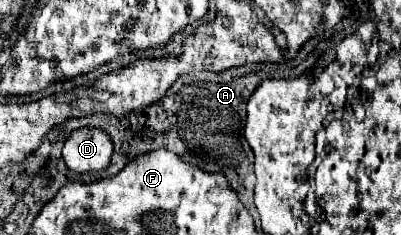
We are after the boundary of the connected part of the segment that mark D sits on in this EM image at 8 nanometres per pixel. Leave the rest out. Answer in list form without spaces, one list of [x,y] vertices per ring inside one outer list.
[[[82,127],[72,131],[62,149],[62,157],[68,169],[86,173],[86,171],[100,171],[110,163],[112,155],[112,141],[110,137],[96,127]]]

